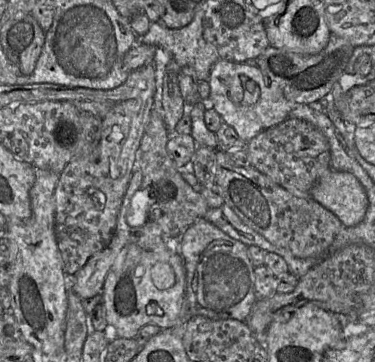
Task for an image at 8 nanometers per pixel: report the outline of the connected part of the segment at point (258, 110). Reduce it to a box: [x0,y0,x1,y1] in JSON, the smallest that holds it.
[208,59,298,142]

